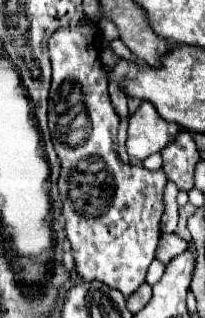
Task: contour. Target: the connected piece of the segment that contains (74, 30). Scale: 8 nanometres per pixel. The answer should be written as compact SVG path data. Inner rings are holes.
M82 21L78 25L68 25L68 27L62 27L62 29L56 29L48 41L48 49L50 49L50 59L52 59L52 87L50 87L50 99L48 99L48 125L50 125L50 133L52 133L52 143L54 143L54 149L56 149L56 155L60 159L60 165L62 165L62 171L60 171L60 179L58 179L58 187L60 187L60 197L62 197L62 213L66 217L66 235L68 235L68 241L72 243L72 253L74 253L74 259L76 259L76 271L78 275L84 279L84 281L102 281L106 283L108 287L114 287L114 289L120 289L126 297L130 297L142 283L144 283L144 277L146 277L146 271L148 271L148 265L154 261L154 253L156 253L156 247L158 247L158 241L160 241L160 217L164 213L164 187L168 183L168 177L164 175L162 169L158 171L148 171L144 167L138 167L138 165L124 165L118 157L118 147L116 147L116 135L118 135L118 125L120 125L120 117L118 113L114 111L114 105L110 101L110 95L108 95L108 83L106 83L106 75L104 75L104 69L102 69L102 63L100 63L100 57L98 57L98 47L96 47L96 33L98 33L98 27L90 21Z

